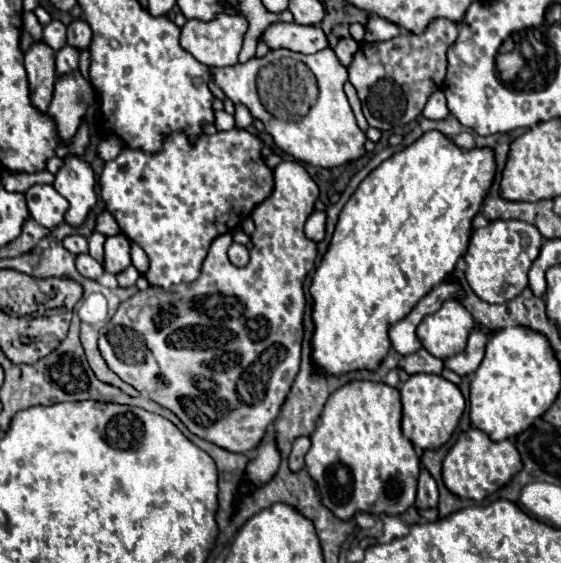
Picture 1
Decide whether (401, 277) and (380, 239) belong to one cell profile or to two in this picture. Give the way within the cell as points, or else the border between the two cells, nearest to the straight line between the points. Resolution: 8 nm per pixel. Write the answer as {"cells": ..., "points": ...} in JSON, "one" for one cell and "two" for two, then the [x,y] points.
{"cells":"one","points":[[372,247]]}

